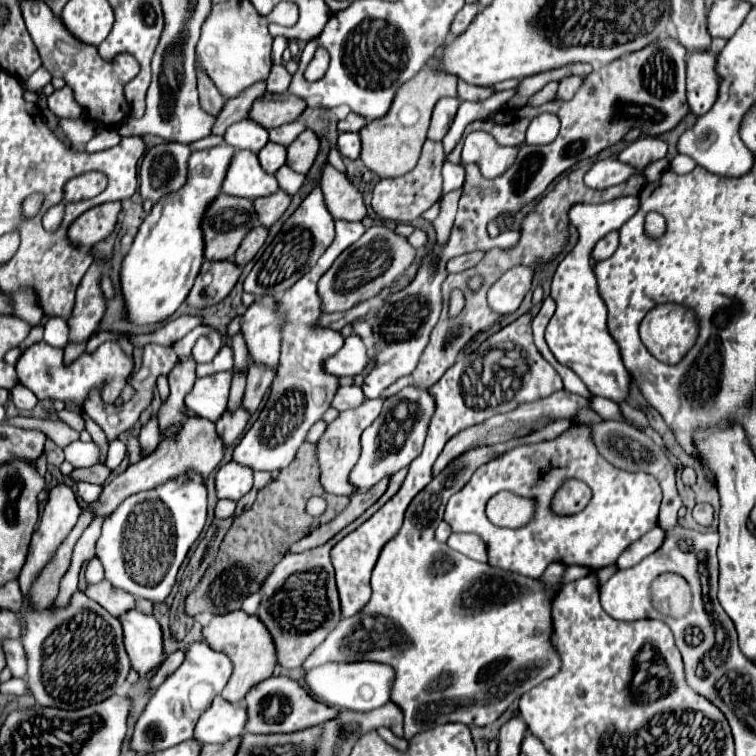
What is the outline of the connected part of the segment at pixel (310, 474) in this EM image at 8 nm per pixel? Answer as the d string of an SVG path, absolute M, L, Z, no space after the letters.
M302 444L298 448L298 454L294 462L280 470L278 478L258 490L256 502L250 510L246 510L242 516L238 516L228 534L224 536L218 556L214 564L208 566L204 572L200 584L186 596L186 614L196 616L200 612L210 614L224 614L238 610L242 600L256 592L266 576L272 572L272 568L282 560L282 556L288 552L290 544L304 538L308 532L318 528L320 524L330 522L336 514L342 512L342 508L348 504L348 498L344 496L332 496L322 494L322 498L328 502L328 508L324 514L312 518L306 512L306 502L312 496L320 496L320 470L314 454L314 444Z

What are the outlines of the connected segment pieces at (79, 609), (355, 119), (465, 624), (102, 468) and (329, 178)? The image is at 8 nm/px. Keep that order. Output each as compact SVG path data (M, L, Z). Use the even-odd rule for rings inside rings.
M74 592L70 606L54 612L52 608L44 612L28 610L26 612L26 636L22 640L26 656L28 656L28 686L42 706L56 706L66 710L84 708L90 704L98 704L110 698L126 680L130 660L122 644L122 628L120 622L108 614L100 604L86 598L84 592Z
M354 112L348 114L344 120L338 122L338 132L360 132L360 128L366 124L364 116L356 116Z
M458 458L456 460L452 460L452 464L448 464L448 468L444 468L438 476L434 476L432 478L432 482L420 492L420 494L416 494L416 498L412 500L412 504L408 506L408 510L406 510L406 514L404 514L404 524L402 524L402 528L400 528L400 532L392 538L392 540L388 540L388 544L382 548L382 552L380 552L380 558L378 558L378 562L376 562L376 566L374 566L374 570L372 570L372 598L370 598L370 602L356 614L356 616L352 616L352 618L344 618L344 620L340 620L340 624L334 628L334 632L332 634L328 634L328 638L308 656L308 660L304 662L304 670L308 668L308 666L316 666L316 664L326 664L326 662L356 662L356 660L370 660L370 662L380 662L380 664L388 664L388 666L392 666L394 670L396 670L396 676L394 676L394 684L392 684L392 702L398 706L398 708L402 708L402 714L404 714L404 738L406 740L410 740L410 736L414 736L414 734L418 734L418 732L424 732L424 730L428 730L430 726L440 726L440 724L448 724L448 722L464 722L464 724L474 724L474 726L486 726L486 724L492 724L516 698L520 698L524 692L528 692L528 688L534 688L536 684L540 684L540 682L544 682L548 676L552 676L552 674L556 674L556 670L560 668L560 656L556 654L556 652L552 652L554 648L550 646L550 634L552 634L552 618L550 618L550 604L552 604L552 598L554 598L554 594L558 592L558 588L556 590L552 590L552 592L546 592L546 588L544 588L544 584L540 582L540 580L534 580L534 578L526 578L526 576L520 576L520 574L516 574L516 572L508 572L508 570L502 570L502 568L494 568L494 566L490 566L490 564L482 564L482 562L488 562L488 554L486 554L486 546L484 546L484 542L482 540L478 540L478 536L473 533L467 534L456 534L452 533L449 537L447 543L452 544L456 550L460 550L460 552L456 552L456 550L450 550L446 544L438 544L438 546L434 546L434 548L424 548L424 546L432 546L432 540L434 540L434 532L436 532L436 526L442 522L442 516L444 516L444 506L446 506L446 502L450 500L450 496L452 494L456 494L460 490L460 486L458 486Z
M96 464L92 468L78 468L72 472L72 480L78 482L78 480L86 480L86 482L92 482L92 484L104 484L108 478L110 478L112 470L106 466L106 464Z
M332 164L322 166L320 188L324 192L324 202L330 214L338 220L362 220L366 216L366 206L358 188L350 182L344 172L338 172Z

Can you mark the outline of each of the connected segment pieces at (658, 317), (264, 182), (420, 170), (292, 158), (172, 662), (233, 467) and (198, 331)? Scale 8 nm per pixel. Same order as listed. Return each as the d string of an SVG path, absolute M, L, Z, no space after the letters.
M670 302L660 304L644 316L644 320L640 324L640 338L654 358L658 358L660 362L666 362L666 364L678 364L698 338L696 312L692 312L692 308L686 308L682 304L678 304L678 306L670 304Z
M236 150L232 156L232 166L228 166L222 192L228 196L256 200L278 190L278 182L272 174L266 174L254 152Z
M426 140L422 148L422 156L416 164L414 170L400 178L382 178L374 186L374 196L372 196L372 208L382 220L392 220L392 222L412 222L416 220L424 210L428 210L432 204L438 202L442 196L442 170L444 164L444 150L442 142Z
M304 130L288 148L286 148L286 166L298 174L306 174L314 164L318 154L320 140L312 130Z
M176 650L174 654L170 654L170 656L164 660L164 664L160 664L160 668L154 672L154 676L150 678L148 686L150 686L152 690L156 690L172 672L176 672L176 668L178 668L182 662L184 662L184 652L182 652L182 650Z
M236 462L224 464L216 472L216 496L238 502L252 490L252 474L254 472L250 468L240 466Z
M198 326L198 328L194 328L192 332L188 332L182 340L178 340L178 342L172 346L174 352L176 352L178 356L186 356L186 354L190 354L192 348L194 348L194 344L196 344L196 340L198 340L200 336L204 336L204 334L208 334L208 332L212 332L210 326Z

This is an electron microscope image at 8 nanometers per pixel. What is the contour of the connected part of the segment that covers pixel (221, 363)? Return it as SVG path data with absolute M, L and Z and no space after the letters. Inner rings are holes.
M224 346L212 362L208 364L200 364L196 368L196 374L202 378L202 376L208 376L208 374L214 374L218 370L232 370L232 348L230 346Z

